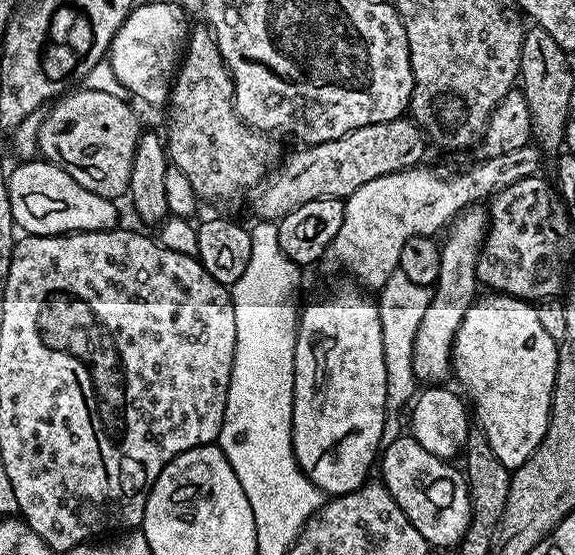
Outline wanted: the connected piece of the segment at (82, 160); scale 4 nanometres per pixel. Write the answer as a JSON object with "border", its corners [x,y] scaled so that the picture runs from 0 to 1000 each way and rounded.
{"border":[[[137,157],[103,175],[80,198],[82,213],[68,218],[66,274],[73,288],[92,294],[106,301],[106,308],[127,315],[127,323],[134,323],[141,337],[155,337],[155,344],[195,359],[207,359],[212,348],[216,353],[228,339],[231,279],[245,238],[240,207],[205,171],[205,166],[184,160],[162,164],[150,157]]]}

